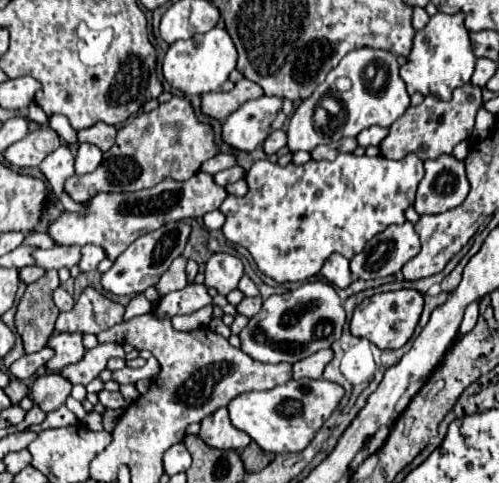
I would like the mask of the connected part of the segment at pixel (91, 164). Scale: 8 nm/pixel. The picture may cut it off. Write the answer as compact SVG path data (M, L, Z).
M80 143L78 159L76 159L76 173L92 173L102 163L102 151L98 147L92 147L90 143Z

